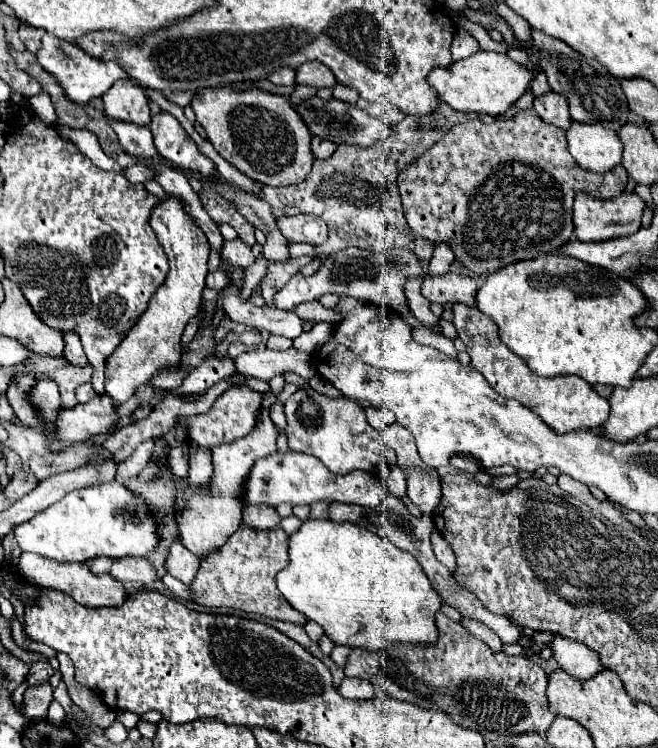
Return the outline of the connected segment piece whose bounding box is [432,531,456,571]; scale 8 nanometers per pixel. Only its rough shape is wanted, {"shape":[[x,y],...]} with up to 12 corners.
{"shape":[[438,531],[432,533],[432,551],[442,565],[456,571],[456,557]]}

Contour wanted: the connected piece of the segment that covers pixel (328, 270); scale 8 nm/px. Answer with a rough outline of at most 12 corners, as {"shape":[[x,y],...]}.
{"shape":[[356,247],[294,275],[276,307],[324,293],[387,305],[412,327],[422,323],[404,297],[408,277],[426,277],[412,251]]}

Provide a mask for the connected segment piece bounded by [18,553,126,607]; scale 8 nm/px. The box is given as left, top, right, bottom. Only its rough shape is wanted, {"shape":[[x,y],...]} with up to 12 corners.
{"shape":[[22,553],[20,575],[84,607],[118,607],[126,587],[86,563]]}

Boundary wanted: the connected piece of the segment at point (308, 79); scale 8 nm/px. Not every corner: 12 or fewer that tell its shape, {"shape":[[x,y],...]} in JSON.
{"shape":[[320,61],[298,67],[296,83],[334,87],[336,77]]}

